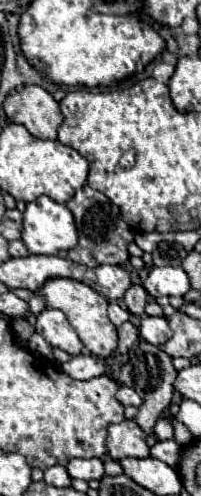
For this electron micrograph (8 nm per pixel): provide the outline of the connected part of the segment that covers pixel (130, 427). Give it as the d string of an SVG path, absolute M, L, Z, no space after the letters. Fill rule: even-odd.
M121 421L109 427L107 453L111 459L121 461L125 457L149 457L149 445L143 439L143 431L135 421Z

